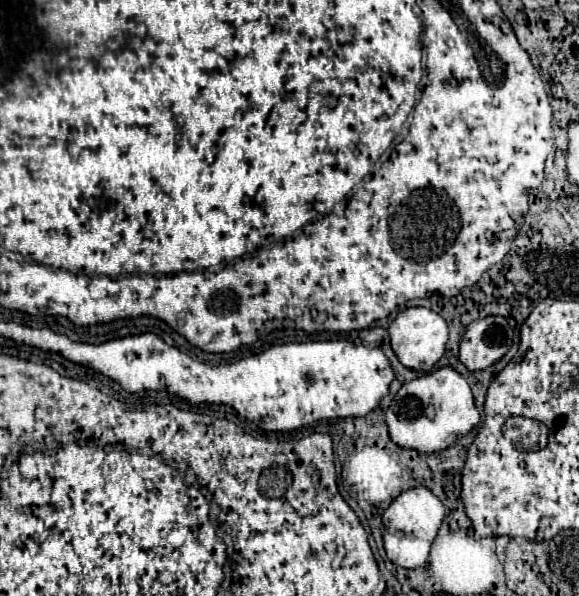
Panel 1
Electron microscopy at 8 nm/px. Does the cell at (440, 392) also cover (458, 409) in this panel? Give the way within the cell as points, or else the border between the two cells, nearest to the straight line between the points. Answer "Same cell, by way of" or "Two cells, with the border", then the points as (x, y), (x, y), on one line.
Same cell, by way of (454, 399)

